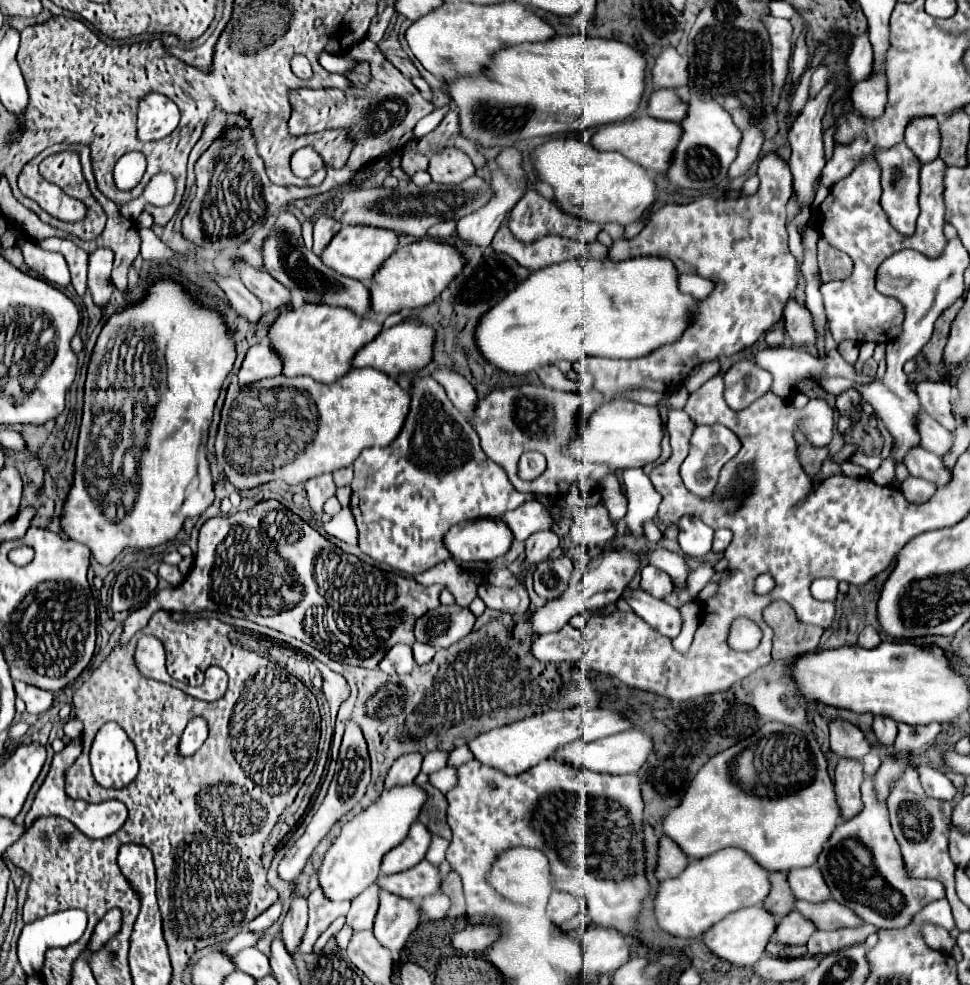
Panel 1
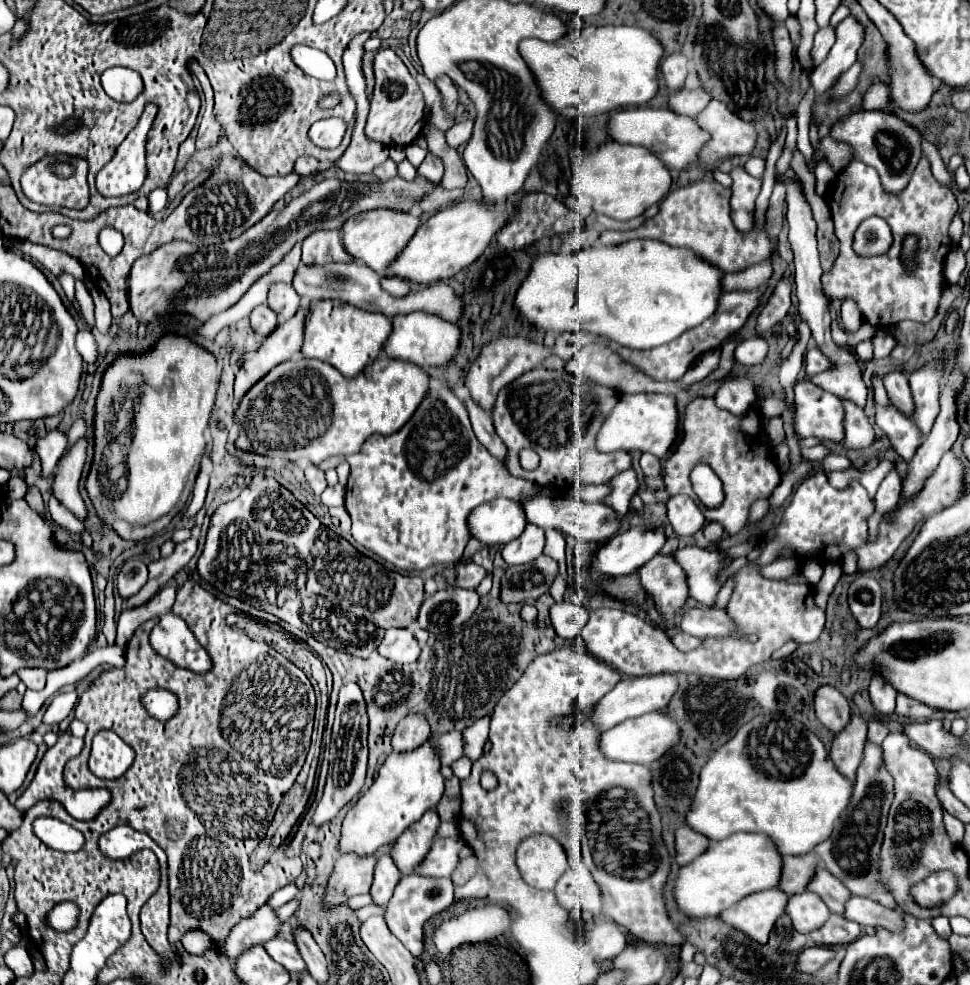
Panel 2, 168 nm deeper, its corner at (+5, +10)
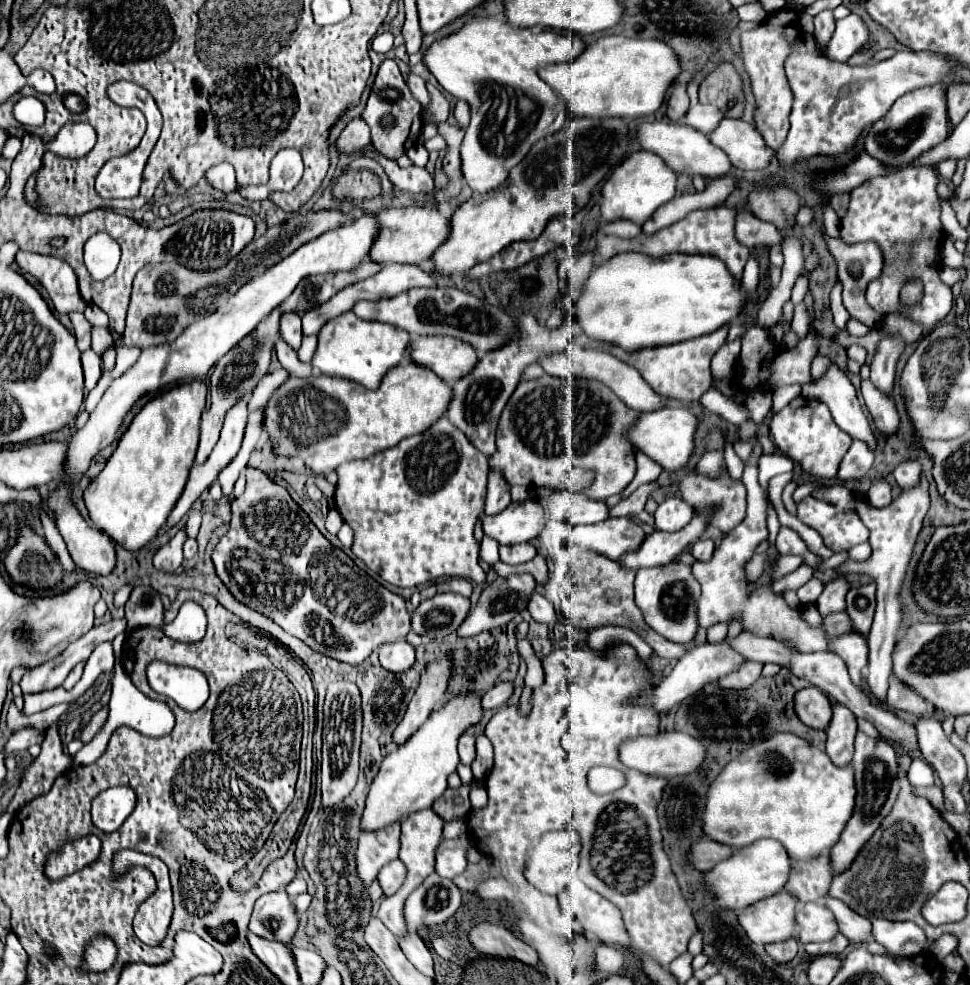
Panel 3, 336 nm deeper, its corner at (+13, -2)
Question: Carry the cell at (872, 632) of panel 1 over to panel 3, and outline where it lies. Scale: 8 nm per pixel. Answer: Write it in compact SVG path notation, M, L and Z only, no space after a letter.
M865 584L859 588L851 588L847 594L847 614L853 620L855 632L867 634L873 624L875 612L875 584Z

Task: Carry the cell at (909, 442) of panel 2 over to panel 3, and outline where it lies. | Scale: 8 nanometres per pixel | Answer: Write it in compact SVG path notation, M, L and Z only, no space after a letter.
M863 380L861 382L861 394L865 398L865 404L873 416L873 422L875 426L881 430L881 432L887 432L887 434L893 434L899 426L899 414L895 410L895 404L893 404L893 398L889 394L883 394L879 392L871 380Z

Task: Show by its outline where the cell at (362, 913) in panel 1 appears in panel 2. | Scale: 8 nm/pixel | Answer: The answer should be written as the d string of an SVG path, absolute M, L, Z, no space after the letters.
M389 854L381 856L375 864L375 876L373 876L373 884L371 884L371 890L369 890L373 904L385 906L387 900L391 898L393 888L399 882L399 878L401 878L401 872L393 864L391 856Z

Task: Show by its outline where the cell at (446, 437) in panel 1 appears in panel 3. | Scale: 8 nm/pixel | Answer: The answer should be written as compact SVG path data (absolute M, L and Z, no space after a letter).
M447 416L437 420L423 434L403 438L389 450L377 452L365 460L341 464L337 468L339 482L335 488L335 504L343 520L355 532L353 554L385 582L401 588L435 582L443 576L463 576L483 584L485 572L479 566L479 542L473 536L473 526L485 506L487 474L487 456L483 456Z

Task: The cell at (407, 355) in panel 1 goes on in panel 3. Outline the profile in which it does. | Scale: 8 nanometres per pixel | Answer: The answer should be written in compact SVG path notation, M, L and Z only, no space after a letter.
M413 336L407 358L431 368L443 380L459 380L475 368L479 356L471 344L451 336Z

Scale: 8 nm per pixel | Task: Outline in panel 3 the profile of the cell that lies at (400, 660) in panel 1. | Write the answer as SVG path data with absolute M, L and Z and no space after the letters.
M407 640L383 644L379 648L379 661L389 672L405 672L415 662L415 648Z

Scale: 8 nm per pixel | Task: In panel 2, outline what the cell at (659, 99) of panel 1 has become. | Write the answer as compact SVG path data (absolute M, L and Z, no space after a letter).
M681 88L679 92L667 96L667 108L671 108L677 114L685 114L685 116L695 118L707 106L709 100L711 100L711 94L705 92L703 88L693 90L693 92Z

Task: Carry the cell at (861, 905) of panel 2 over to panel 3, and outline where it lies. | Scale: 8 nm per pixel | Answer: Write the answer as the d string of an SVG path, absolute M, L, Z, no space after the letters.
M873 918L871 924L873 924L873 940L883 944L885 948L889 948L889 952L893 952L893 954L917 956L919 952L927 952L931 946L925 932L913 922L891 922L891 920L883 920L883 918Z

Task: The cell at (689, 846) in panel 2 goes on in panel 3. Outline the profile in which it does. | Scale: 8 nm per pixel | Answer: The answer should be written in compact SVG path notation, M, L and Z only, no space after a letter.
M705 838L703 842L697 842L697 844L695 844L695 848L691 850L691 856L693 856L693 864L695 864L699 870L707 872L707 870L711 870L715 864L719 864L721 860L725 860L727 856L731 856L731 852L733 852L731 846Z

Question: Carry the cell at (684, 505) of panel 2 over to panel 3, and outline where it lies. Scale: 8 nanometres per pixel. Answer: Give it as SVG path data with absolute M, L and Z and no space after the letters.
M673 496L661 502L655 510L655 528L665 532L677 532L689 524L693 518L693 508L681 498Z

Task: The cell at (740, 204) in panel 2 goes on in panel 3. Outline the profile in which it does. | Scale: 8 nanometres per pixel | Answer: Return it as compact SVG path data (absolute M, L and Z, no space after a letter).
M747 210L737 212L737 222L735 222L735 232L739 242L743 242L749 248L757 248L761 244L773 246L781 242L781 234L773 224L765 224L763 220L755 218Z

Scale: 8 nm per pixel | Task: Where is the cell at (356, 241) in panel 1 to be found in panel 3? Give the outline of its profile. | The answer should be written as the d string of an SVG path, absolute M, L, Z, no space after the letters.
M407 206L407 208L389 208L379 212L381 234L371 246L371 260L381 264L401 262L401 264L417 264L431 266L431 256L435 248L443 244L449 236L451 216L443 216L435 206Z

